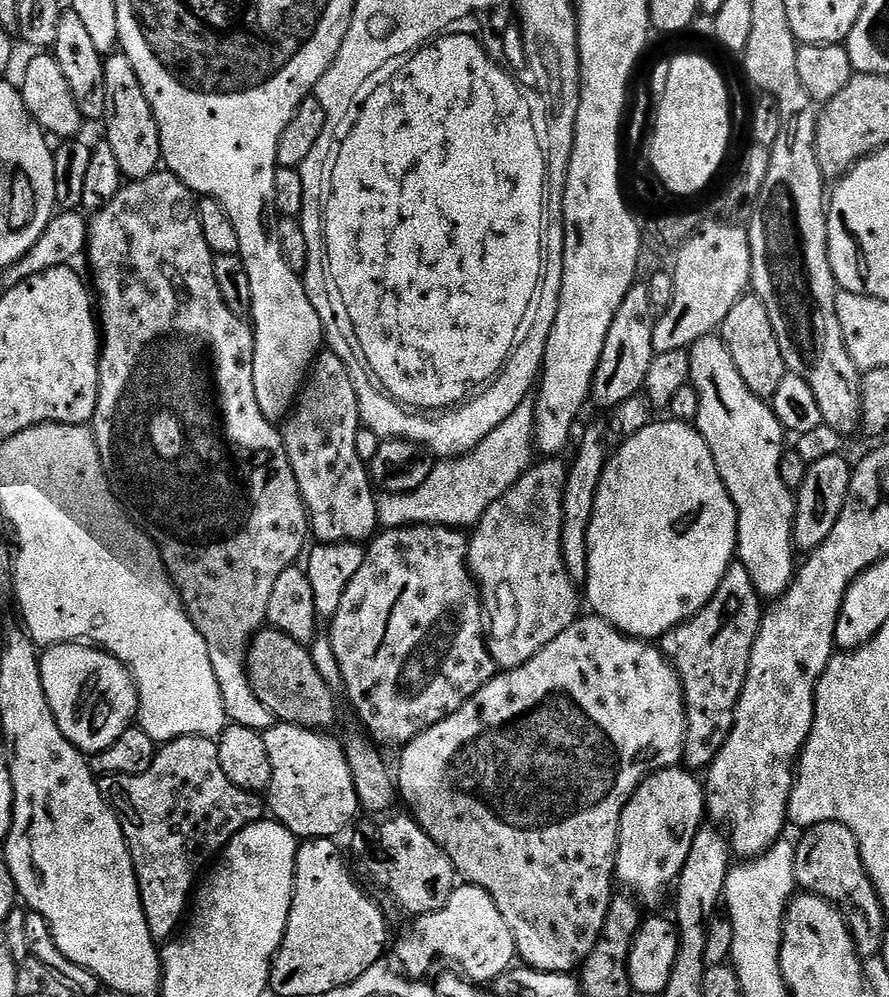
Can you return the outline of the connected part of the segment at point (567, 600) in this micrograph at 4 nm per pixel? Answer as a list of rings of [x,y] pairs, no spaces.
[[[544,458],[541,461],[541,464],[539,461],[527,468],[522,474],[522,478],[518,478],[518,482],[514,482],[514,486],[510,486],[510,490],[506,490],[506,494],[502,494],[502,498],[498,498],[498,502],[494,502],[494,506],[490,506],[490,510],[486,510],[484,517],[471,529],[468,541],[468,569],[472,571],[472,577],[480,585],[480,598],[484,602],[486,647],[492,656],[492,661],[500,670],[517,668],[530,662],[530,658],[534,658],[534,654],[538,654],[546,646],[550,646],[550,642],[554,642],[554,638],[558,638],[558,634],[562,634],[562,630],[569,628],[582,612],[580,609],[581,593],[580,596],[576,593],[579,592],[578,585],[570,578],[568,567],[562,558],[562,522],[564,521],[562,518],[562,498],[568,477],[568,464],[560,458]]]

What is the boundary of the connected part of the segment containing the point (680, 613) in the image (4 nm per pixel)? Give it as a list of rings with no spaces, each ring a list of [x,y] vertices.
[[[671,418],[664,421],[653,422],[646,426],[638,434],[628,437],[611,453],[608,465],[604,467],[602,482],[598,486],[598,494],[594,502],[594,514],[590,518],[590,530],[588,531],[588,578],[586,600],[592,603],[591,611],[601,616],[606,622],[614,625],[619,632],[626,636],[635,636],[638,640],[649,642],[659,641],[671,628],[689,620],[698,610],[714,598],[722,578],[726,574],[728,565],[733,563],[736,556],[736,507],[718,474],[718,466],[714,462],[714,454],[710,454],[710,446],[702,438],[702,434],[696,431],[692,424],[680,424]]]

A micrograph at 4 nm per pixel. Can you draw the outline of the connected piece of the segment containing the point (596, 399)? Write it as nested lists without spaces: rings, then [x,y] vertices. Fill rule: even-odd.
[[[637,282],[622,298],[614,322],[610,322],[610,334],[606,334],[606,346],[602,346],[602,358],[592,383],[591,403],[600,408],[615,410],[619,404],[626,403],[631,396],[641,395],[644,391],[646,373],[650,362],[656,356],[654,350],[654,313],[647,283]]]

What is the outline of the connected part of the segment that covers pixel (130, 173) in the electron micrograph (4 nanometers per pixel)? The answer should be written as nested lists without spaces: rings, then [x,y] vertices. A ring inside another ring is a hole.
[[[113,54],[104,61],[106,74],[106,114],[102,127],[106,135],[106,143],[114,150],[114,159],[118,162],[118,170],[122,170],[125,181],[141,180],[154,174],[161,167],[160,131],[154,118],[154,110],[150,110],[150,102],[146,98],[146,90],[142,90],[142,82],[138,82],[138,74],[134,74],[134,66],[130,66],[130,58],[123,54]]]

